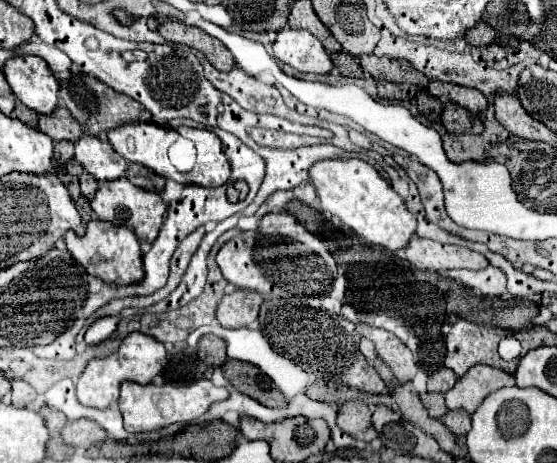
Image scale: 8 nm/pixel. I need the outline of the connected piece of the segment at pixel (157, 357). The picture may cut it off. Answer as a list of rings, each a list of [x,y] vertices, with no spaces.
[[[129,332],[119,348],[105,356],[105,358],[93,358],[85,372],[81,374],[81,378],[77,380],[77,398],[79,402],[83,402],[85,406],[93,406],[93,408],[109,408],[113,402],[117,402],[119,398],[119,384],[123,380],[133,380],[139,384],[147,384],[151,382],[167,364],[167,350],[163,344],[159,344],[159,340],[149,338],[143,332]]]

